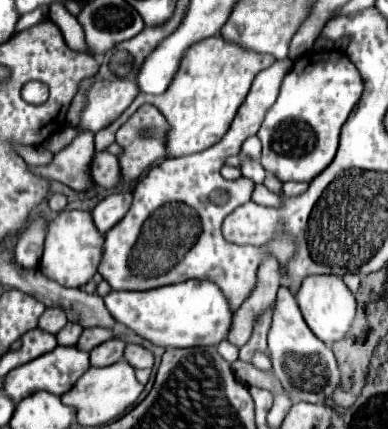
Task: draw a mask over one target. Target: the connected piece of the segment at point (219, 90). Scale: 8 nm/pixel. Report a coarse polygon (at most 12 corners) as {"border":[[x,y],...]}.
{"border":[[220,35],[186,49],[170,89],[140,93],[106,129],[152,103],[168,119],[168,157],[222,139],[254,77],[276,59]]}

